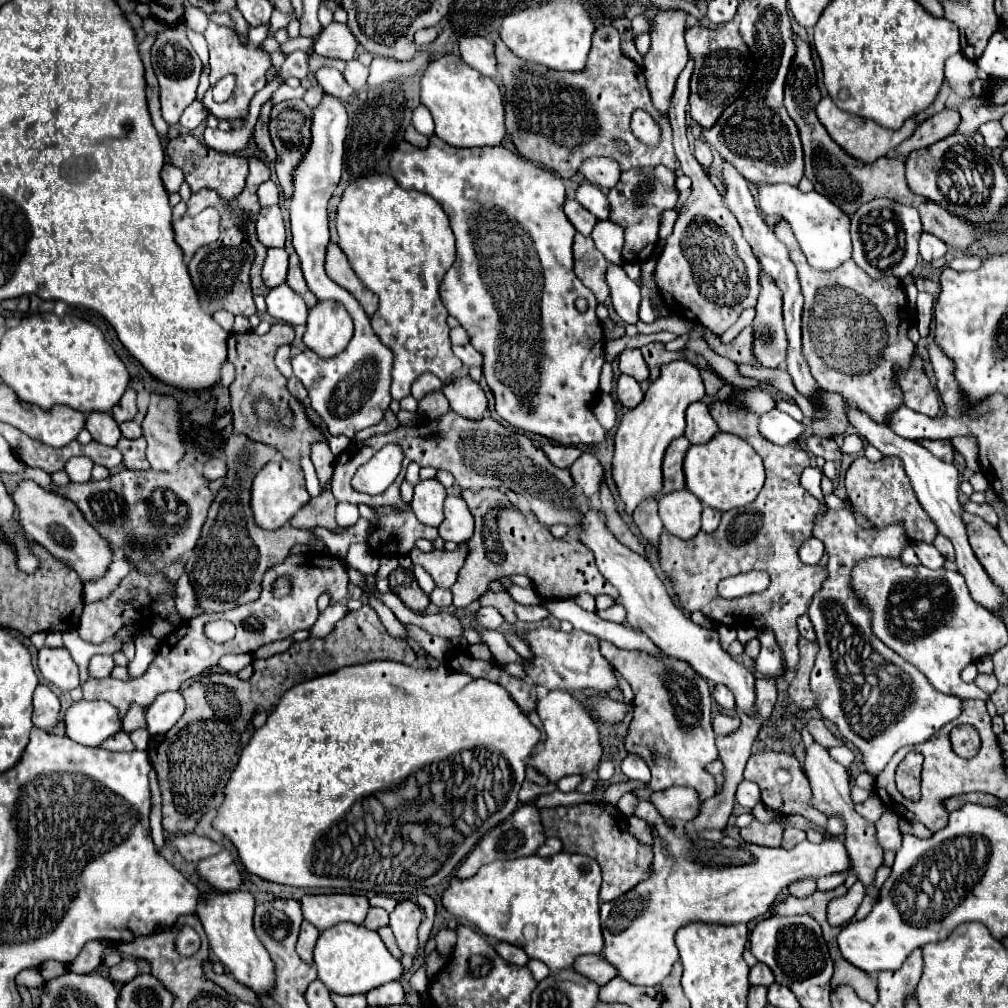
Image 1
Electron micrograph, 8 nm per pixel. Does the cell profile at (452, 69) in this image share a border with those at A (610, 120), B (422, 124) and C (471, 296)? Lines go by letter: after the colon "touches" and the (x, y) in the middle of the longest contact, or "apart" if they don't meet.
A: touches (504, 115)
B: touches (430, 114)
C: touches (464, 147)

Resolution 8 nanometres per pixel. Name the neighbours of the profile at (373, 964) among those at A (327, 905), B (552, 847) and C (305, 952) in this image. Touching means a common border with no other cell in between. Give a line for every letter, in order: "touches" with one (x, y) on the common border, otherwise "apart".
A: touches (341, 922)
B: apart
C: touches (314, 947)

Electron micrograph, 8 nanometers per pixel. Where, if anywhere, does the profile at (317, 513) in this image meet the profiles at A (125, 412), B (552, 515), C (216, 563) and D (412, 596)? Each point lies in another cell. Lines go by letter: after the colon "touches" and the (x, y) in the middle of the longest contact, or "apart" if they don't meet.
A: apart
B: touches (332, 493)
C: touches (299, 528)
D: apart

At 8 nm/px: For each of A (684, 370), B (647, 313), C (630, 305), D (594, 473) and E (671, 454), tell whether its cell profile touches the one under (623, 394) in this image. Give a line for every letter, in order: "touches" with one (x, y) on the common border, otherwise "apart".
A: touches (639, 402)
B: apart
C: apart
D: apart
E: apart

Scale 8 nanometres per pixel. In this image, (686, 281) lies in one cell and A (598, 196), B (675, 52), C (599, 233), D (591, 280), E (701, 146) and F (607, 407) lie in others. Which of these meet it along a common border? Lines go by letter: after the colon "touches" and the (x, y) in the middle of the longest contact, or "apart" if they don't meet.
A: apart
B: touches (674, 87)
C: apart
D: apart
E: touches (698, 161)
F: apart

